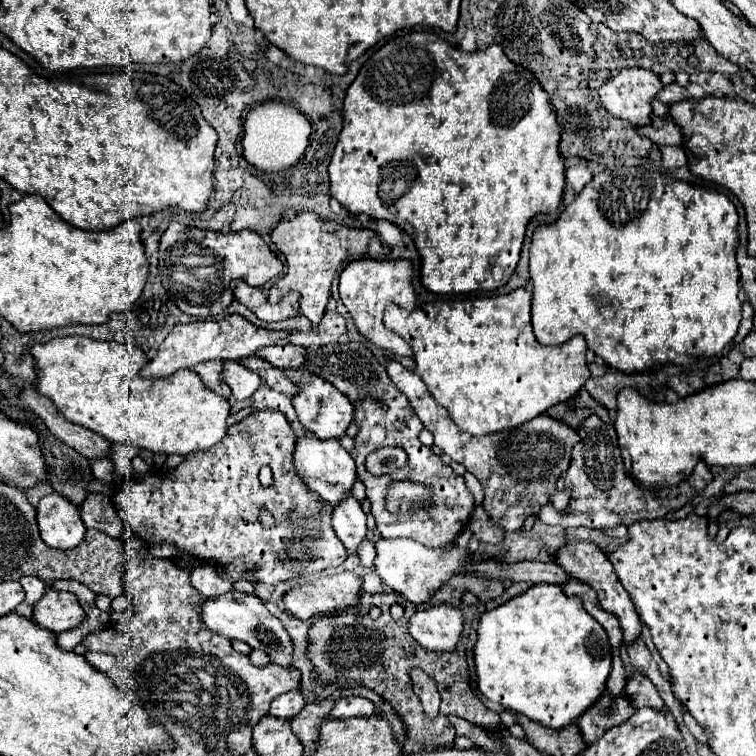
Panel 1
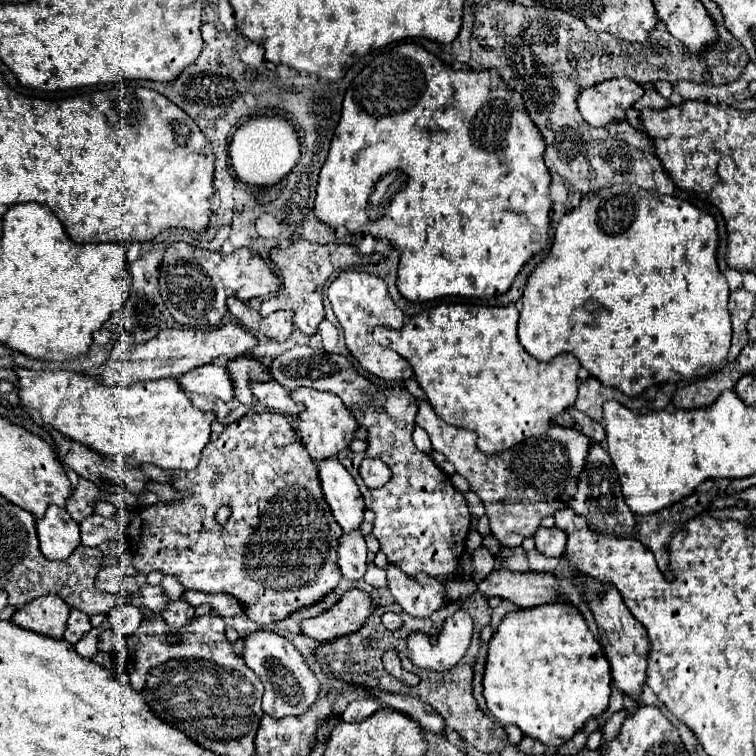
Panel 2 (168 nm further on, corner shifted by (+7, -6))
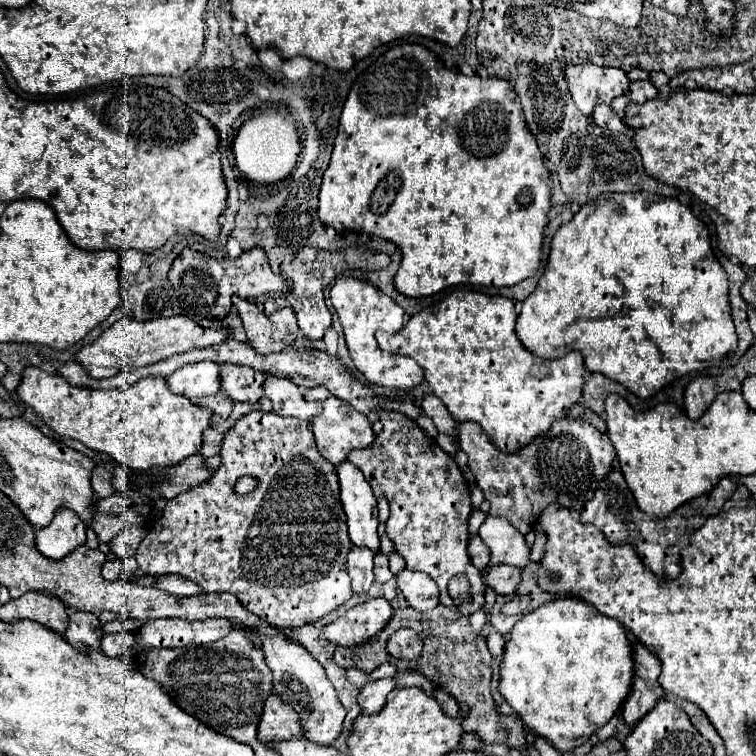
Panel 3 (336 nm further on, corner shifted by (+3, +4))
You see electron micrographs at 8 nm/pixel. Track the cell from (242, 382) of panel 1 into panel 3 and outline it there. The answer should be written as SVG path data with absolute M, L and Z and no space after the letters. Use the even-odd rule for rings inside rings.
M197 362L179 368L171 378L167 378L167 386L173 394L181 394L189 400L199 396L211 396L219 392L219 364L215 362Z

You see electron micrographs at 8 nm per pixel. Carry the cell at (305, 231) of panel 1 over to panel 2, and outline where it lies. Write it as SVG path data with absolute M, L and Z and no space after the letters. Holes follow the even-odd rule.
M305 238L291 240L289 246L275 246L271 250L271 262L277 264L281 276L283 276L283 290L279 290L269 302L275 304L277 310L293 310L293 322L303 334L315 334L319 322L325 316L323 310L323 298L321 290L329 282L329 278L335 272L343 272L349 266L359 264L359 252L353 250L353 246L343 244L313 244Z

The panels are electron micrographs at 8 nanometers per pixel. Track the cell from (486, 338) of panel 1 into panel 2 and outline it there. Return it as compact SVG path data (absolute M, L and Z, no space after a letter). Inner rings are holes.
M439 304L433 310L413 316L401 330L377 326L373 338L399 352L409 360L419 386L423 388L431 406L439 416L459 428L477 432L477 446L487 454L495 454L519 444L525 438L543 434L547 424L565 408L573 406L577 398L577 372L581 368L573 354L559 354L551 362L537 362L529 356L517 338L519 310L515 304L507 306L473 306L473 304Z

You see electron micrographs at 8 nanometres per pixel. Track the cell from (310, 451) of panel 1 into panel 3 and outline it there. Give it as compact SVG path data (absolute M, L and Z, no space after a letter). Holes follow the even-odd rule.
M349 462L337 466L337 474L341 484L341 502L347 514L349 538L355 546L365 546L377 554L381 550L377 534L377 498L373 496L365 476Z

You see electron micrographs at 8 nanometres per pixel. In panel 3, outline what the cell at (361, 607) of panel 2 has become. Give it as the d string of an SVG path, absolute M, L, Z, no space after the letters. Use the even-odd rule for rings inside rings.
M371 598L363 604L357 604L349 614L341 616L333 624L327 624L323 634L329 642L345 648L363 646L373 642L377 634L393 618L393 608L385 598Z

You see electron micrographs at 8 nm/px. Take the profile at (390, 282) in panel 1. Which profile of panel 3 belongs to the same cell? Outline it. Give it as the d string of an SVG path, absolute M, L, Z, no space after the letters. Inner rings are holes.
M337 278L331 292L329 300L341 320L345 342L351 354L351 360L355 368L371 382L383 388L395 388L395 390L413 390L423 382L423 368L407 358L407 356L397 356L391 352L379 350L379 344L375 340L375 332L399 332L403 326L403 308L395 304L389 296L385 296L379 288L375 288L369 282L357 280L357 278Z

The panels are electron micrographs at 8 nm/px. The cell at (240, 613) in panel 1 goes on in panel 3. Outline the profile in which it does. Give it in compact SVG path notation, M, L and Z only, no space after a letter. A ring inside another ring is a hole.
M265 638L261 650L265 652L265 662L273 672L273 688L283 702L287 702L299 714L305 738L321 746L333 746L343 728L345 708L339 702L333 684L325 676L323 666L305 650L303 644L287 642L287 638Z

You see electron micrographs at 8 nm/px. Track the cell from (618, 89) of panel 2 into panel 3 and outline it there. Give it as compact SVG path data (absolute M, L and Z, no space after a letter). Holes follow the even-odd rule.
M577 64L563 66L563 74L567 78L575 106L585 116L591 116L597 104L611 104L615 96L623 96L629 86L627 74L619 68Z

